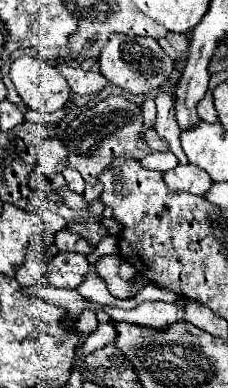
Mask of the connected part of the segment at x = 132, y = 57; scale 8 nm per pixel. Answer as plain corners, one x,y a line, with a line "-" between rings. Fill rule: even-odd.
112,34
98,56
100,74
108,78
114,86
130,92
130,94
148,94
160,88
172,74
174,62
172,58
158,46
154,38
144,36
126,36
126,34

